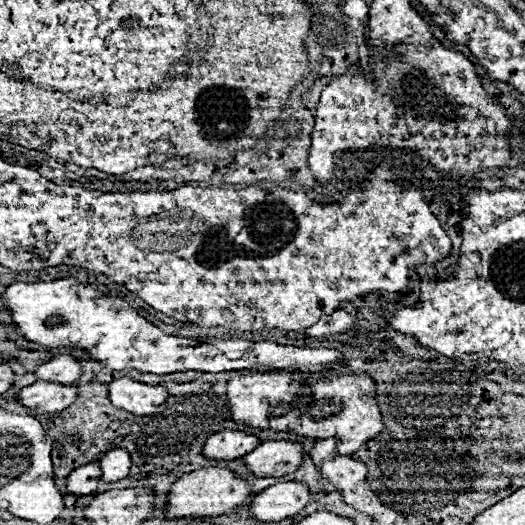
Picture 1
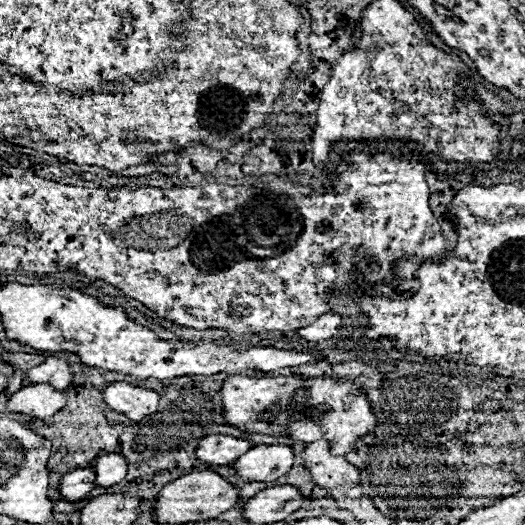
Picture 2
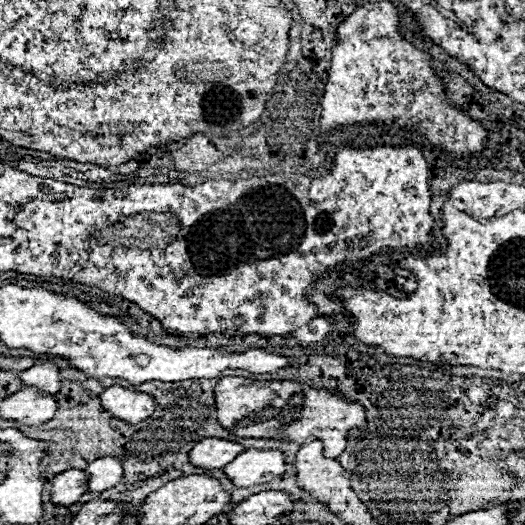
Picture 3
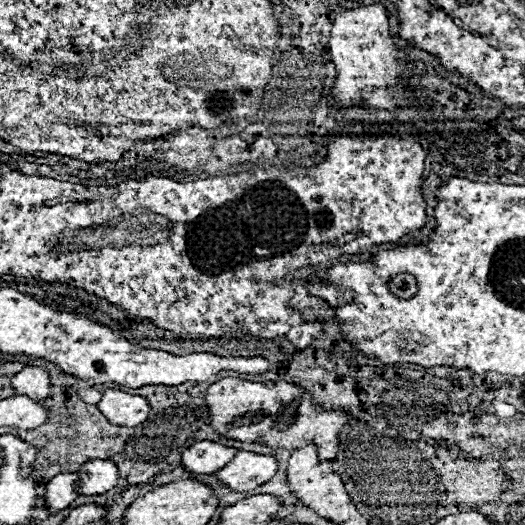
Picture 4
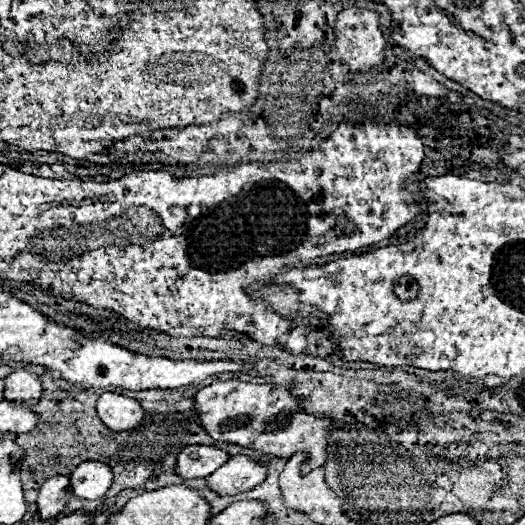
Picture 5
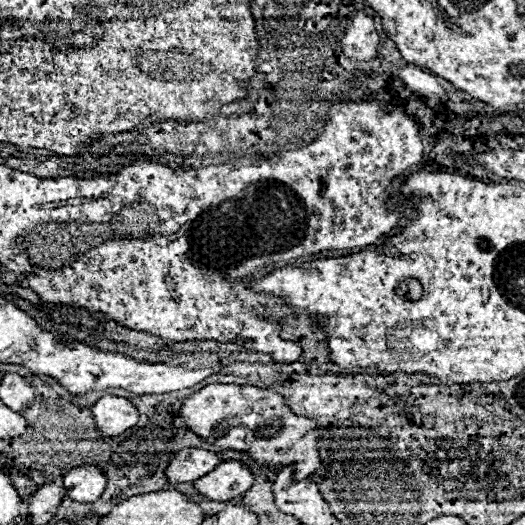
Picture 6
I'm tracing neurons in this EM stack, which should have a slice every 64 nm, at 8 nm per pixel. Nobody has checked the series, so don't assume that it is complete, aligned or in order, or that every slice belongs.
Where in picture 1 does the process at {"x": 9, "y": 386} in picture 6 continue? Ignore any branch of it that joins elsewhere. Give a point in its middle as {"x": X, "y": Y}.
{"x": 65, "y": 369}

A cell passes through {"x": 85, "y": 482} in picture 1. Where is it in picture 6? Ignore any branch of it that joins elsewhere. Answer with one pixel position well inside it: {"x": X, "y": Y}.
{"x": 45, "y": 504}

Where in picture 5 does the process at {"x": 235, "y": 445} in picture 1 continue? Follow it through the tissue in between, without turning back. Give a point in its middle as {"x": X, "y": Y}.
{"x": 197, "y": 461}

